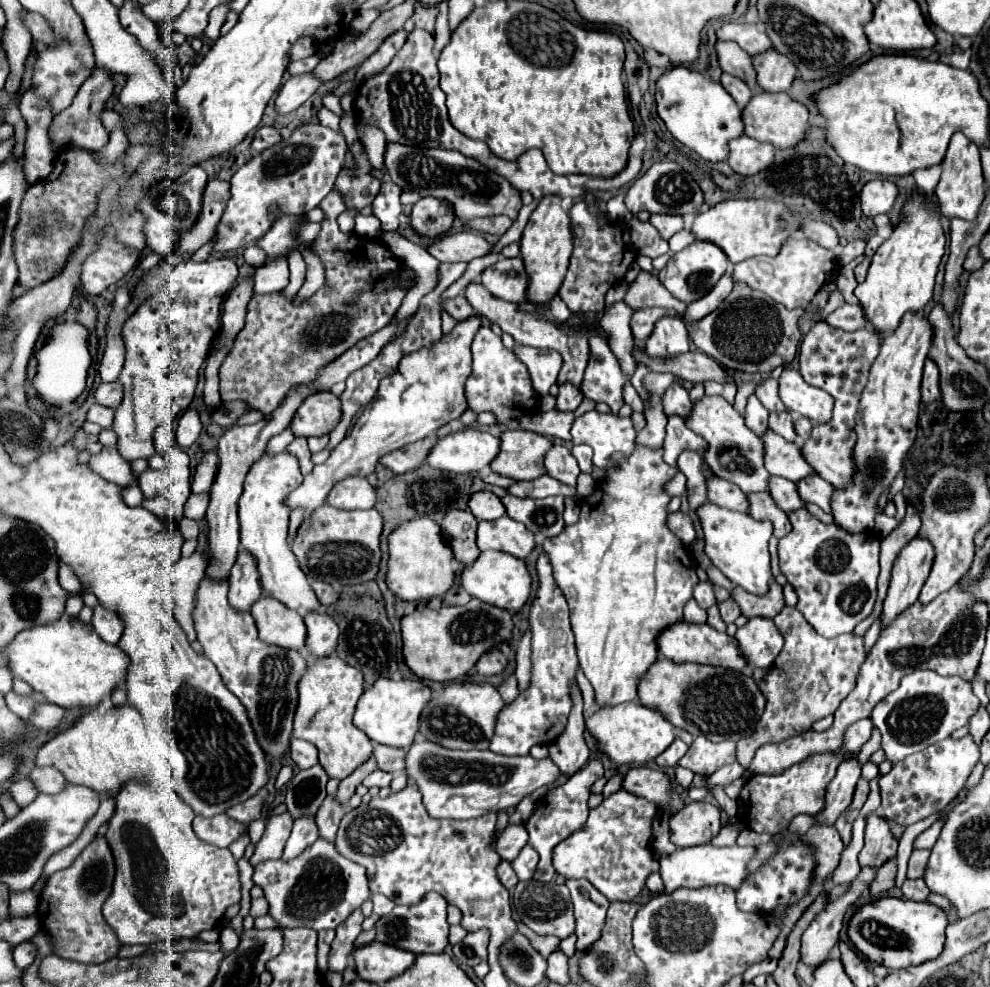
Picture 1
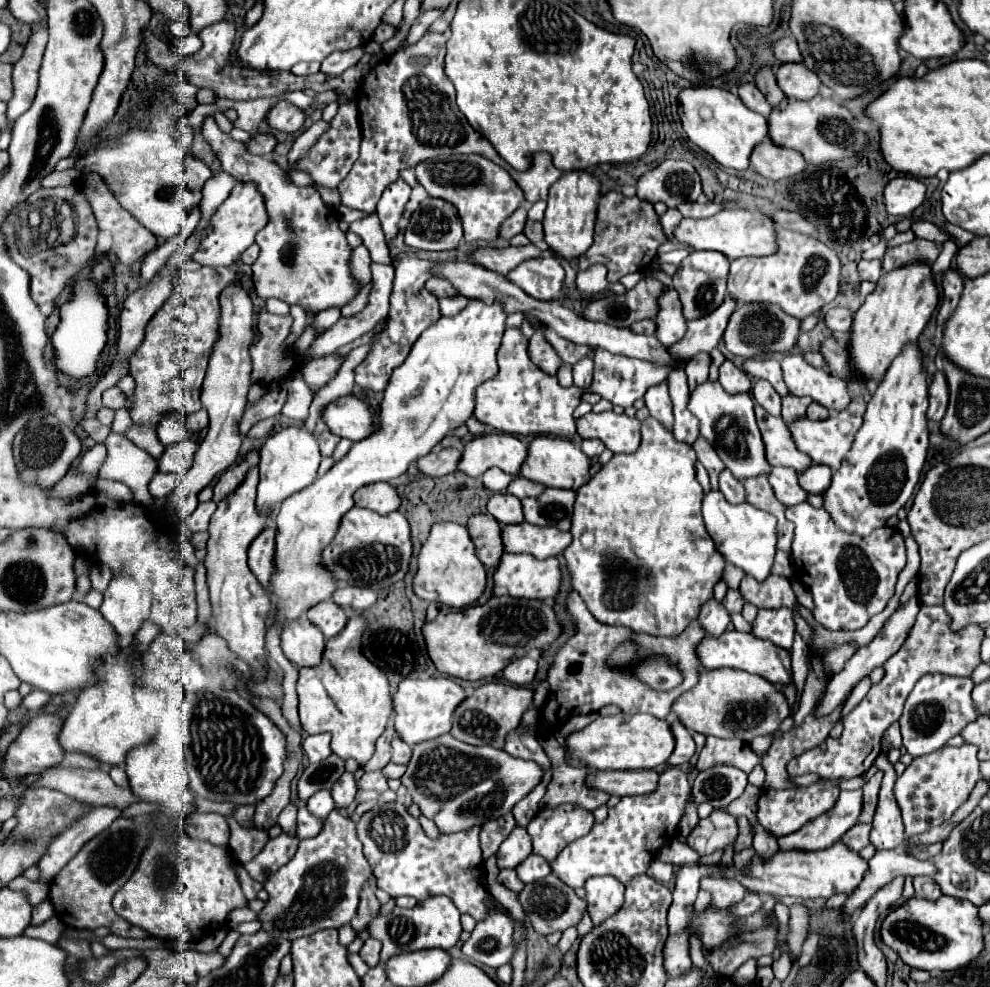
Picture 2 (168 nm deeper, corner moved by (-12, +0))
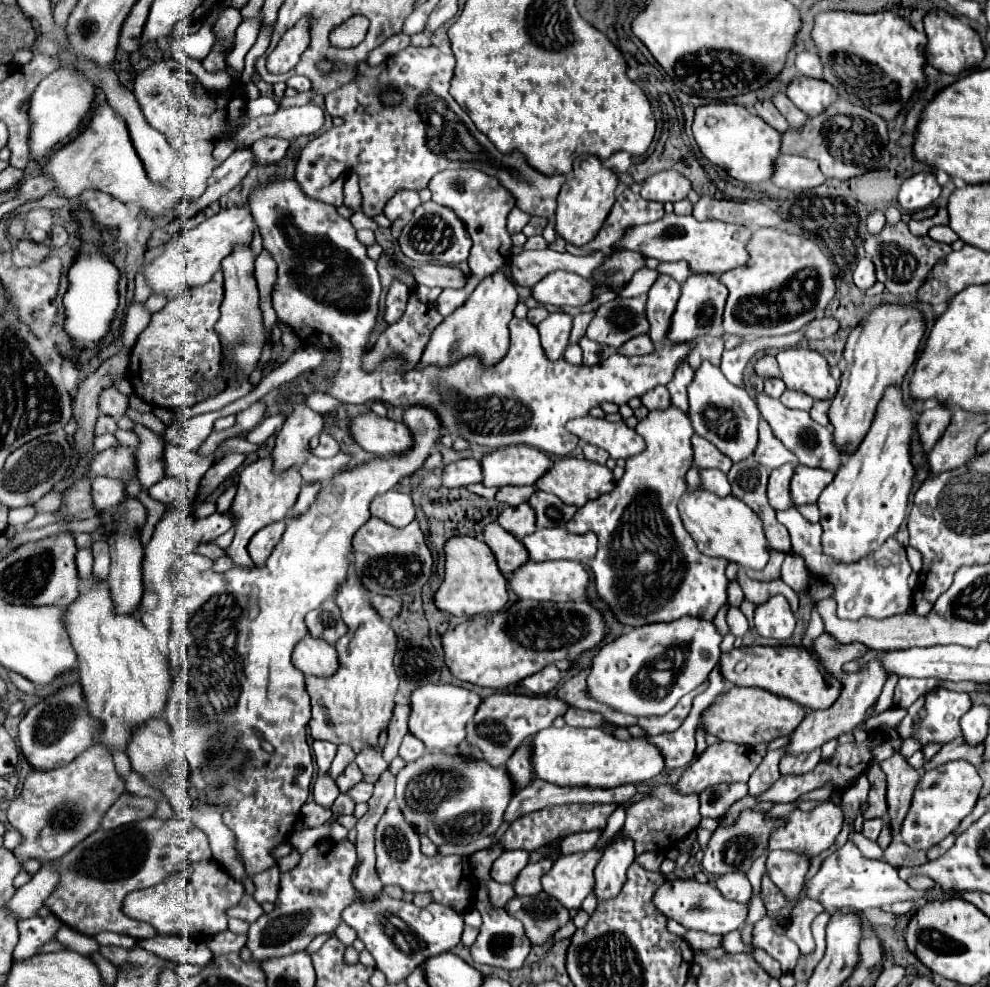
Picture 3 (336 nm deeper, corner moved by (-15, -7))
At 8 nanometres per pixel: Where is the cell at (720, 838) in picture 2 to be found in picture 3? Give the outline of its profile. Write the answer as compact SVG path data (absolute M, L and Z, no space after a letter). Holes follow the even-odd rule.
M745 809L737 821L733 825L725 825L725 827L719 827L709 843L707 843L707 849L703 851L703 869L713 873L713 875L725 875L725 873L733 873L733 871L741 871L741 873L747 873L751 869L751 863L763 853L763 849L767 847L767 839L769 839L769 833L773 827L781 825L779 819L773 819L773 821L765 821L761 813L755 813L755 811L749 811Z

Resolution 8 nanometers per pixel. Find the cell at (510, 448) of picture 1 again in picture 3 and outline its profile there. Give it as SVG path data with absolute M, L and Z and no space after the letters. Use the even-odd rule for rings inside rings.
M563 457L555 461L555 467L551 467L551 473L545 473L537 483L537 489L553 493L557 497L561 497L561 501L565 501L567 505L575 505L575 507L583 507L587 501L597 499L603 493L609 493L613 489L613 473L599 463L587 461L587 459L577 459L577 457Z

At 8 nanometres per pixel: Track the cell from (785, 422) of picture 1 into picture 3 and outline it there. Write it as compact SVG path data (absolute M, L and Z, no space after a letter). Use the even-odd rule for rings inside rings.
M787 389L787 391L781 395L781 403L787 405L789 409L803 409L803 411L809 411L811 405L813 405L813 399L807 397L807 395L801 393L801 391L789 391L789 389Z

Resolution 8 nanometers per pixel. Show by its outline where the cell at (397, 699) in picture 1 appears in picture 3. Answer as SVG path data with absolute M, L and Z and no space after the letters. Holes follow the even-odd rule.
M423 685L411 693L409 733L423 741L427 751L455 751L465 739L465 725L475 715L481 697L457 685Z

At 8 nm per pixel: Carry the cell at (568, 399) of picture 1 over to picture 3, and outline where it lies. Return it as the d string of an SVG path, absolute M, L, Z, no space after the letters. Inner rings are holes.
M583 337L579 341L579 347L583 349L583 365L587 365L587 367L597 365L599 361L605 361L611 353L617 351L617 349L607 347L607 345L599 345L599 343L595 343L595 341L587 339L587 337Z

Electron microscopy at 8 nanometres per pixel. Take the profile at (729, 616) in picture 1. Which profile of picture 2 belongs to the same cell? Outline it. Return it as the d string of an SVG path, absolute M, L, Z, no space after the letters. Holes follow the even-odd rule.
M728 588L728 592L726 592L726 598L724 598L724 608L732 614L732 612L740 612L742 610L742 606L744 606L744 598L742 598L742 594L738 592L738 590L734 590L734 588Z

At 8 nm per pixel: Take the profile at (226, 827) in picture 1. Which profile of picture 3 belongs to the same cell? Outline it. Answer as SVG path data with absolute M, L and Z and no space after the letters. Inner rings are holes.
M149 817L111 831L95 831L57 861L61 875L59 887L45 905L65 925L89 937L95 937L101 931L123 933L137 941L155 937L157 933L151 925L123 915L121 903L125 895L135 889L153 887L169 873L182 871L187 868L187 863L203 859L211 859L207 835L195 825L185 827L185 821L179 819Z

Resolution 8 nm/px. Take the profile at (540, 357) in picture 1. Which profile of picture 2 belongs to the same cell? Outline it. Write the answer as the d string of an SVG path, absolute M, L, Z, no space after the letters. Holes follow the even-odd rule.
M540 324L540 330L534 332L534 336L530 338L530 346L528 346L528 354L532 358L532 362L536 362L536 366L540 366L544 372L548 374L556 374L558 368L562 366L560 356L556 354L556 350L550 346L550 342L544 338L544 330L546 324Z

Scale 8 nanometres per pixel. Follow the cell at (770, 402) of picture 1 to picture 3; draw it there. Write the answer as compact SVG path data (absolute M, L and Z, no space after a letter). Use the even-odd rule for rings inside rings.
M763 355L763 357L755 363L755 375L763 377L763 379L781 377L781 373L779 373L779 365L777 365L775 355Z

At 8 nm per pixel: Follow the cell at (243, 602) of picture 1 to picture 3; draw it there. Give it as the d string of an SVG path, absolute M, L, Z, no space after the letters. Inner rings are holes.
M279 521L279 523L267 525L265 529L261 529L261 533L255 533L255 537L247 545L255 567L263 567L265 565L265 561L271 555L273 547L279 543L283 531L285 531L285 523Z

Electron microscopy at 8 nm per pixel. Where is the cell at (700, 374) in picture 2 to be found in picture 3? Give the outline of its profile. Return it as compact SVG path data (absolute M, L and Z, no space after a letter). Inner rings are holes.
M699 337L695 341L695 349L691 351L691 357L687 359L691 363L691 369L695 371L701 361L711 361L715 367L721 365L721 353L723 353L723 339L721 337Z

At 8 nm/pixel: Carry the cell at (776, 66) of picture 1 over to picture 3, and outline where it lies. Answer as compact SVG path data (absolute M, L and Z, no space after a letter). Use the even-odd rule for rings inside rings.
M803 75L793 77L785 93L809 117L819 115L837 101L837 91L829 83Z

